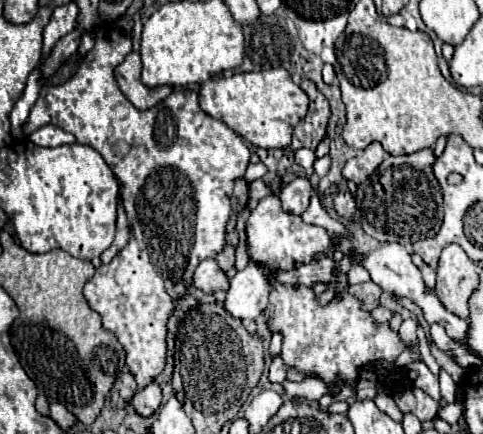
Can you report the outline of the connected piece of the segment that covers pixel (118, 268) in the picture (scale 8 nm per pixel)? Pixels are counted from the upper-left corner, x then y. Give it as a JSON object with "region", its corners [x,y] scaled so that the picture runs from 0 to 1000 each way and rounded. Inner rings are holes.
{"region":[[[215,60],[199,67],[195,74],[195,111],[170,134],[170,147],[166,147],[166,157],[157,161],[157,171],[153,171],[137,194],[128,194],[128,198],[87,198],[79,230],[75,230],[70,249],[62,253],[62,272],[58,272],[58,286],[54,286],[50,304],[62,309],[66,300],[79,300],[79,295],[91,290],[91,286],[116,286],[116,290],[124,290],[128,300],[153,309],[161,332],[186,332],[199,350],[207,350],[211,364],[219,369],[219,378],[224,378],[224,382],[232,387],[232,396],[240,401],[244,419],[253,424],[253,447],[248,447],[248,452],[253,452],[257,484],[261,484],[261,493],[265,493],[269,558],[261,562],[261,571],[257,571],[253,581],[240,585],[240,594],[232,594],[228,608],[207,613],[207,618],[199,622],[199,631],[190,636],[190,645],[174,659],[174,682],[178,682],[182,700],[186,700],[199,719],[207,719],[215,756],[219,756],[219,760],[232,760],[232,765],[244,774],[248,793],[253,793],[257,806],[261,806],[261,843],[269,848],[269,862],[277,866],[277,876],[286,880],[286,889],[298,894],[302,885],[311,885],[311,880],[340,853],[340,829],[344,829],[344,737],[348,737],[352,714],[360,710],[364,691],[377,687],[377,682],[385,677],[385,664],[398,654],[398,631],[402,631],[406,613],[410,613],[422,594],[447,594],[447,585],[451,585],[451,581],[464,571],[464,562],[468,562],[464,539],[468,539],[468,516],[472,516],[472,502],[476,502],[476,452],[480,452],[480,429],[484,429],[489,410],[505,406],[505,396],[509,396],[509,387],[513,387],[513,378],[518,378],[518,346],[513,346],[513,336],[505,332],[505,323],[501,323],[489,304],[480,304],[480,300],[476,300],[468,286],[460,286],[455,276],[431,267],[431,263],[410,244],[410,217],[406,217],[402,207],[385,207],[385,203],[381,203],[381,212],[377,212],[377,207],[360,207],[360,212],[352,217],[352,226],[340,230],[344,240],[335,240],[331,253],[311,249],[311,253],[298,253],[298,258],[294,258],[294,253],[277,249],[277,240],[248,212],[244,189],[240,189],[240,180],[236,180],[236,143],[257,143],[257,134],[261,134],[269,120],[273,120],[273,88],[267,78],[238,62]],[[323,290],[331,290],[331,332],[327,332],[327,323],[323,323]]]}

